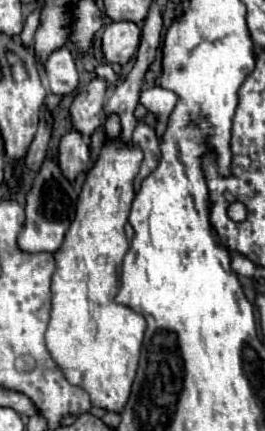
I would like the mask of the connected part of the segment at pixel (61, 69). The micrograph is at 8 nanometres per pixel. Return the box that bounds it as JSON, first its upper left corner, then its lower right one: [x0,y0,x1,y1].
[45,48,79,94]

